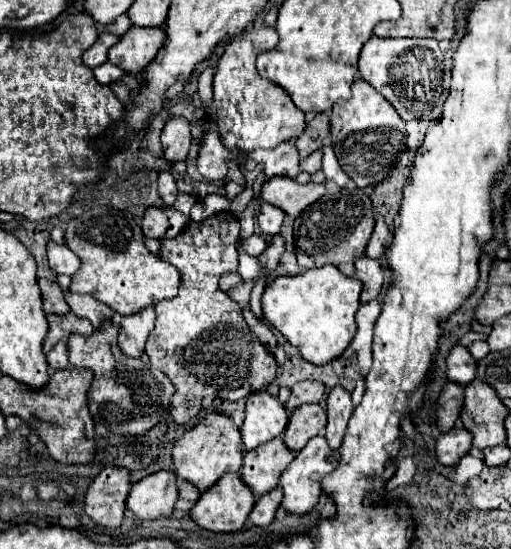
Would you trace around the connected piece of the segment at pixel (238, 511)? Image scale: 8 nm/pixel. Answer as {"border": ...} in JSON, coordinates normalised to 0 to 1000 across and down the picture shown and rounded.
{"border":[[[442,862],[427,872],[427,880],[419,887],[411,887],[407,894],[395,898],[387,916],[376,923],[372,938],[391,960],[399,960],[407,967],[454,971],[454,967],[470,967],[477,960],[497,916],[501,916],[501,905],[497,905],[493,891],[477,883],[474,869],[466,862]]]}

